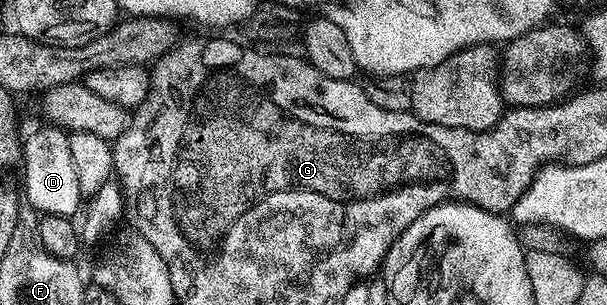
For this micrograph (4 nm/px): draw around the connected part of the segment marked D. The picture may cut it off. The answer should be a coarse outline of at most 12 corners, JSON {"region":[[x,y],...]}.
{"region":[[36,128],[20,147],[25,202],[39,216],[84,203],[70,136]]}

